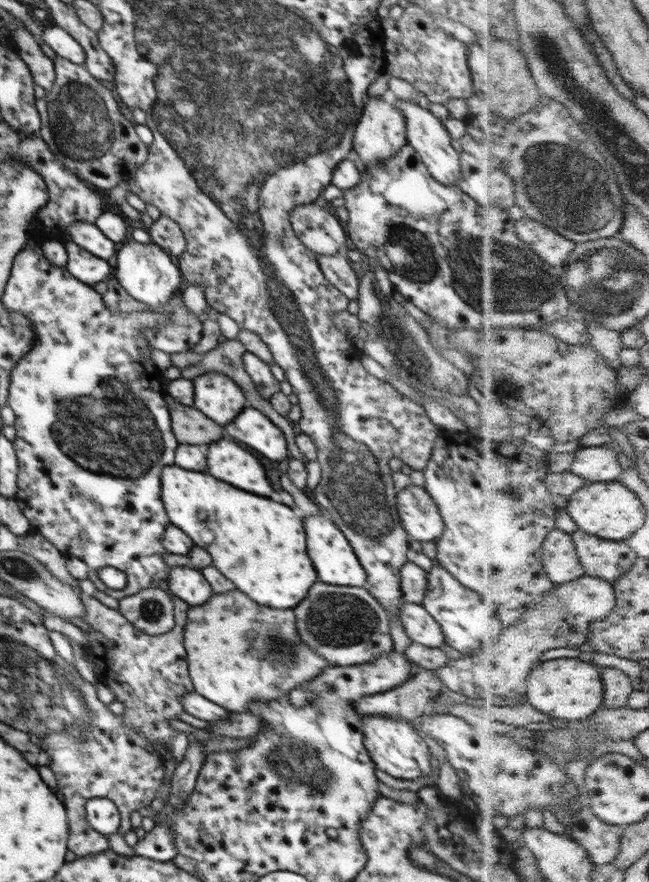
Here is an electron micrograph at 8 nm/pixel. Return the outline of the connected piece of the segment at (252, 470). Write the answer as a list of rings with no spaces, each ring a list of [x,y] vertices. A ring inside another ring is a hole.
[[[218,440],[208,446],[208,474],[222,482],[230,482],[240,490],[262,494],[278,500],[276,490],[270,486],[262,464],[238,444],[230,440]]]

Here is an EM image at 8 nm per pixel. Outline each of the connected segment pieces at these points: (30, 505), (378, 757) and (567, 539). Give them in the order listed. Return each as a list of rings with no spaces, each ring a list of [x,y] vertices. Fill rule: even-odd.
[[[40,243],[36,245],[38,245],[37,248],[26,247],[22,249],[13,258],[10,277],[2,295],[2,302],[5,304],[5,307],[9,311],[18,311],[26,316],[27,319],[30,319],[33,326],[32,332],[34,332],[32,349],[26,355],[21,356],[15,369],[11,372],[7,400],[7,405],[12,408],[16,415],[15,429],[17,437],[13,440],[13,447],[19,467],[18,474],[16,475],[18,478],[18,491],[14,496],[14,500],[23,510],[24,516],[30,521],[32,532],[41,534],[46,540],[53,543],[65,557],[74,557],[85,562],[89,568],[87,577],[95,584],[97,590],[105,592],[108,596],[112,596],[112,598],[116,598],[119,601],[121,598],[139,593],[142,589],[158,587],[161,580],[167,580],[170,568],[164,559],[165,554],[170,552],[167,552],[165,547],[162,546],[161,538],[166,527],[171,522],[160,496],[162,486],[158,476],[161,475],[161,470],[164,466],[172,466],[174,464],[174,452],[176,452],[178,442],[176,442],[176,438],[172,434],[169,406],[165,401],[167,379],[164,377],[164,374],[158,371],[157,366],[152,361],[150,352],[153,349],[150,347],[150,343],[146,343],[146,339],[142,337],[141,331],[142,329],[153,329],[153,326],[165,323],[167,316],[165,316],[165,312],[158,313],[158,311],[146,310],[135,310],[128,314],[112,314],[105,305],[103,295],[99,294],[92,286],[72,278],[68,270],[56,268],[54,264],[50,264],[40,248]],[[104,566],[112,566],[112,568],[122,570],[126,574],[126,586],[121,590],[115,590],[104,585],[104,582],[98,577],[98,568],[104,568]]]
[[[381,715],[362,716],[364,747],[378,770],[402,780],[416,780],[432,772],[429,748],[414,724]]]
[[[554,529],[545,542],[546,570],[558,585],[575,581],[586,576],[573,533]]]

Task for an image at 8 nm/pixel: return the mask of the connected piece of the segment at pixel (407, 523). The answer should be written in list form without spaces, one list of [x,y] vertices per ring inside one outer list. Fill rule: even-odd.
[[[410,485],[398,490],[397,509],[410,539],[424,543],[442,536],[443,518],[438,505],[424,487]]]

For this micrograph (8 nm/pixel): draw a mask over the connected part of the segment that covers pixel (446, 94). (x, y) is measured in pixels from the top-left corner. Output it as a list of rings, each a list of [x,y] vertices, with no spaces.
[[[410,4],[404,9],[401,18],[397,21],[393,18],[381,19],[380,26],[385,38],[392,39],[397,44],[398,51],[396,54],[385,51],[384,53],[384,71],[391,77],[402,78],[407,80],[418,90],[423,92],[430,104],[446,104],[447,99],[450,98],[464,98],[469,99],[473,96],[473,80],[468,66],[468,46],[464,42],[456,40],[456,38],[449,35],[445,30],[438,26],[435,20],[421,7],[416,4]]]

